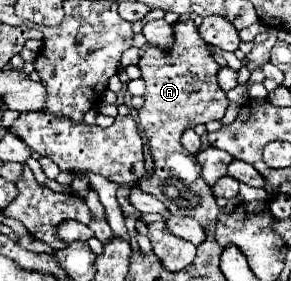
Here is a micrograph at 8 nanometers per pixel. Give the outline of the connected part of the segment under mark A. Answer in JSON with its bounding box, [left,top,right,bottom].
[139,20,229,256]

